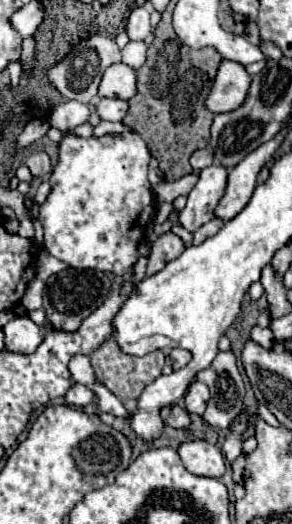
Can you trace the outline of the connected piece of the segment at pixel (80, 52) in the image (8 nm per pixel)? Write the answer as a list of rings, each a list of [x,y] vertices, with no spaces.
[[[92,35],[90,39],[76,45],[58,65],[50,67],[48,77],[66,99],[74,99],[80,103],[92,103],[92,101],[96,101],[102,73],[106,71],[106,67],[110,67],[112,63],[118,63],[118,61],[120,61],[120,49],[114,43],[114,39],[104,37],[104,35]]]

